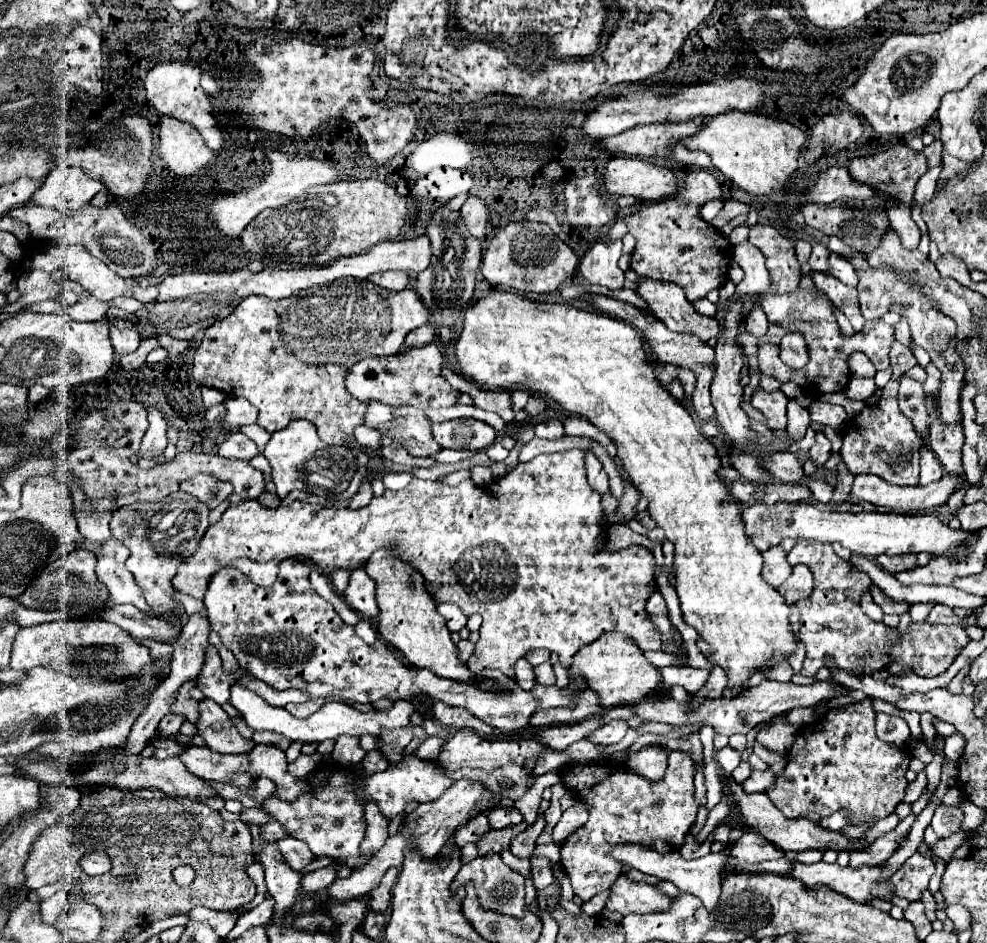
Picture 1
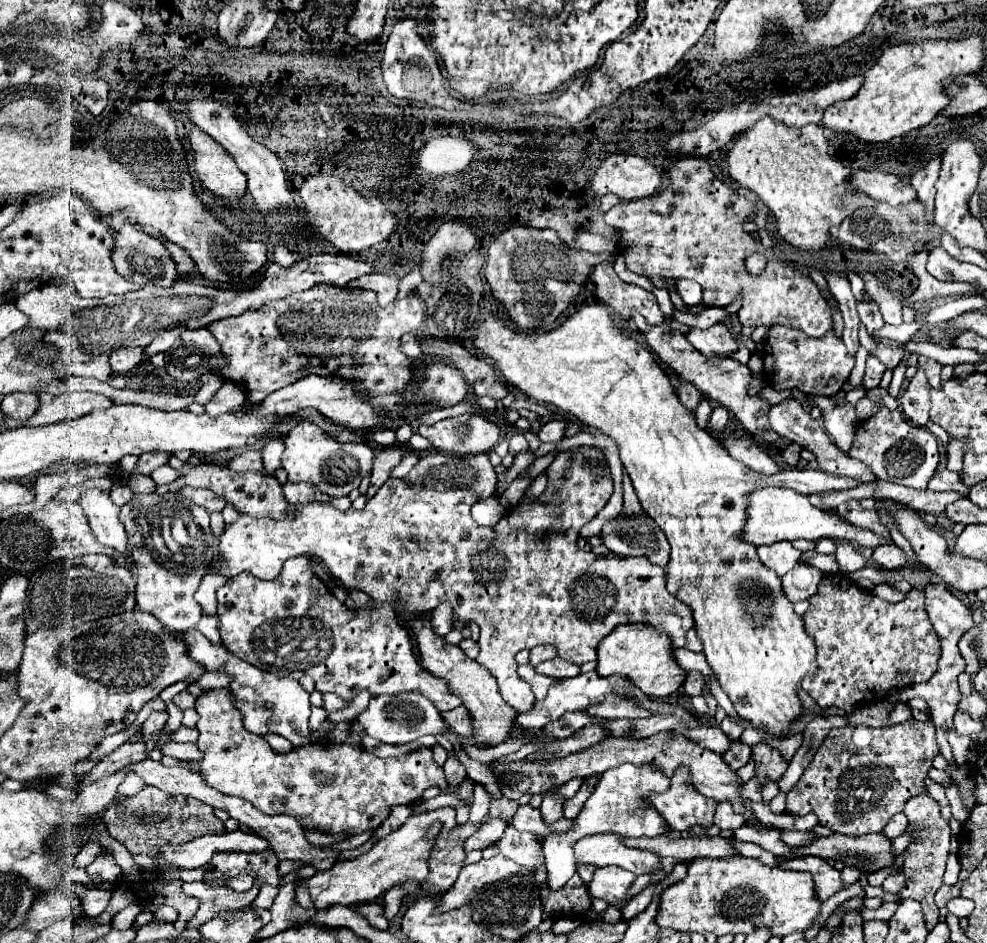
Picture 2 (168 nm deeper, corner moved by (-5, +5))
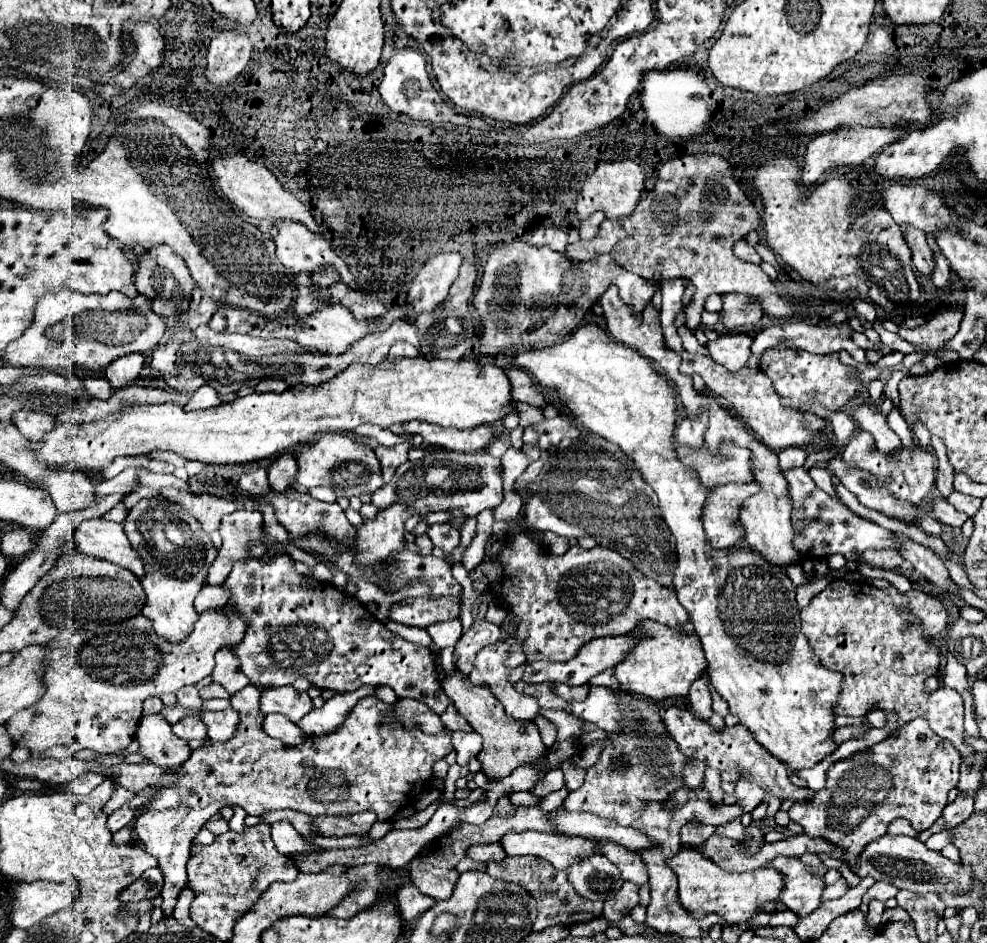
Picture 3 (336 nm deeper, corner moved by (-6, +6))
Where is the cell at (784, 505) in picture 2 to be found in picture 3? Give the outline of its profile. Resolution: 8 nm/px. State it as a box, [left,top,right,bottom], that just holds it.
[702,483,760,549]

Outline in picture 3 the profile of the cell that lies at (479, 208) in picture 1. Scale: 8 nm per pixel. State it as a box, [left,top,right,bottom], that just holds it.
[408,253,460,315]

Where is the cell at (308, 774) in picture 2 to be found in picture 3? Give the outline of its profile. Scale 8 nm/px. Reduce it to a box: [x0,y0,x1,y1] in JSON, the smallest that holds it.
[102,685,452,917]

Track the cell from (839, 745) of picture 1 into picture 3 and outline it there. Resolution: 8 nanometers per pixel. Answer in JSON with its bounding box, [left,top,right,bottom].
[788,719,962,867]

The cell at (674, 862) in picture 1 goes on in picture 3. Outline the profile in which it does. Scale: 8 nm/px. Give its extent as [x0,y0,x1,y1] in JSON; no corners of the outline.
[500,831,594,869]

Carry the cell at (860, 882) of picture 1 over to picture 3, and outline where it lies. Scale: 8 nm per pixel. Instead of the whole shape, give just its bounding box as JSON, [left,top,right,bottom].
[768,857,824,917]

